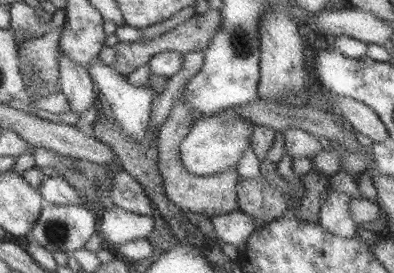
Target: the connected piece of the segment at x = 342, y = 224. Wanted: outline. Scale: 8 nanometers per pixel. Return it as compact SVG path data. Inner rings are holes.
M327 177L326 193L324 200L320 203L320 223L329 233L336 236L348 238L356 237L358 224L353 220L349 210L351 195L332 187L330 178Z

